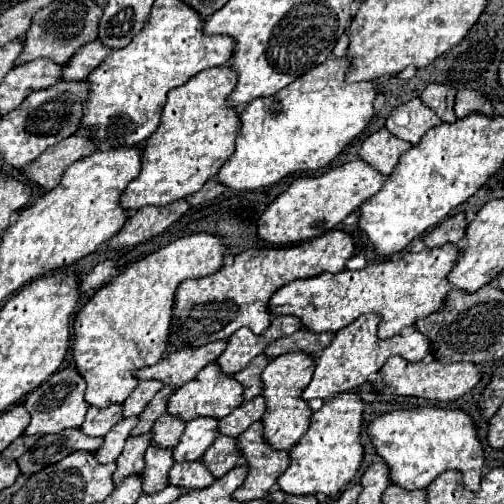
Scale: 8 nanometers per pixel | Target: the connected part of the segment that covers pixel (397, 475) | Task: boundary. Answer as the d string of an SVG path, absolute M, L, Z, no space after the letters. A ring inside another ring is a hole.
M413 408L395 410L377 416L369 426L367 434L377 454L389 468L389 480L403 490L415 490L427 486L435 476L447 470L459 470L465 480L465 490L479 490L479 478L483 468L483 450L471 416L461 410L449 408ZM391 432L393 436L389 436Z

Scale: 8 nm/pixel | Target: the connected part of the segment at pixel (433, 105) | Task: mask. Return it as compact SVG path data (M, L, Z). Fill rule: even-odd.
M429 84L421 100L425 106L429 106L443 122L455 122L455 112L453 112L453 100L455 100L455 88L445 86L445 84Z

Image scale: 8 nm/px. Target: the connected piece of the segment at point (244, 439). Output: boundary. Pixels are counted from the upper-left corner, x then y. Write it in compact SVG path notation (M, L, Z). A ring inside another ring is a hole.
M255 422L247 432L237 436L237 448L247 462L247 478L231 496L239 502L249 502L267 496L277 478L287 470L289 456L285 450L271 450L263 440L263 424Z

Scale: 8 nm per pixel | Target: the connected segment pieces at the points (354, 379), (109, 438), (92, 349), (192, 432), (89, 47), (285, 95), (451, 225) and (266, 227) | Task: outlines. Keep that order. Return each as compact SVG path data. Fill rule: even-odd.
M363 314L363 316L359 316L359 320L345 326L343 330L339 330L335 334L335 338L331 340L329 348L325 348L315 358L313 380L301 392L301 398L307 400L307 402L313 400L313 398L329 400L335 394L347 392L347 390L363 384L367 380L367 376L377 372L385 364L385 360L389 356L401 356L407 362L419 362L419 360L423 360L423 356L427 356L431 352L431 344L427 340L427 336L423 336L417 330L407 334L407 336L397 334L397 336L393 336L389 340L379 340L377 338L377 324L379 324L379 320L377 320L375 314Z
M133 416L133 418L125 418L125 420L121 420L119 424L115 424L115 426L105 434L105 438L103 438L103 448L99 448L99 450L95 452L97 462L107 464L107 462L115 462L115 460L117 460L119 452L123 450L125 440L129 438L131 426L135 426L137 420L139 420L139 418L135 418L135 416Z
M205 232L179 238L131 264L125 272L99 288L75 314L73 360L87 384L85 402L89 406L107 408L125 402L139 384L131 372L159 362L167 352L175 288L187 278L203 278L217 272L217 268L223 266L225 250L225 244L217 236Z
M191 420L173 448L175 462L193 462L203 456L203 452L217 438L217 420Z
M99 40L85 44L83 48L79 48L79 52L75 52L75 56L71 56L71 60L63 66L61 72L61 80L85 80L89 72L93 72L109 54L109 48L103 48L103 44L99 44Z
M329 58L277 94L249 102L239 114L241 130L235 152L219 170L217 180L231 190L257 190L277 184L287 174L327 166L343 146L363 132L373 116L377 88L371 82L347 84L347 70L347 58Z
M457 214L457 216L443 220L431 232L427 232L423 242L425 242L427 248L439 248L443 244L459 244L463 240L465 228L467 228L465 214Z
M363 160L347 162L347 164L337 166L321 176L299 178L279 198L275 198L275 202L259 216L257 234L261 240L265 240L273 246L293 246L293 244L299 244L305 240L313 240L317 236L323 236L327 230L333 230L345 216L349 216L353 210L357 210L367 198L375 196L381 190L381 186L383 186L383 176Z

